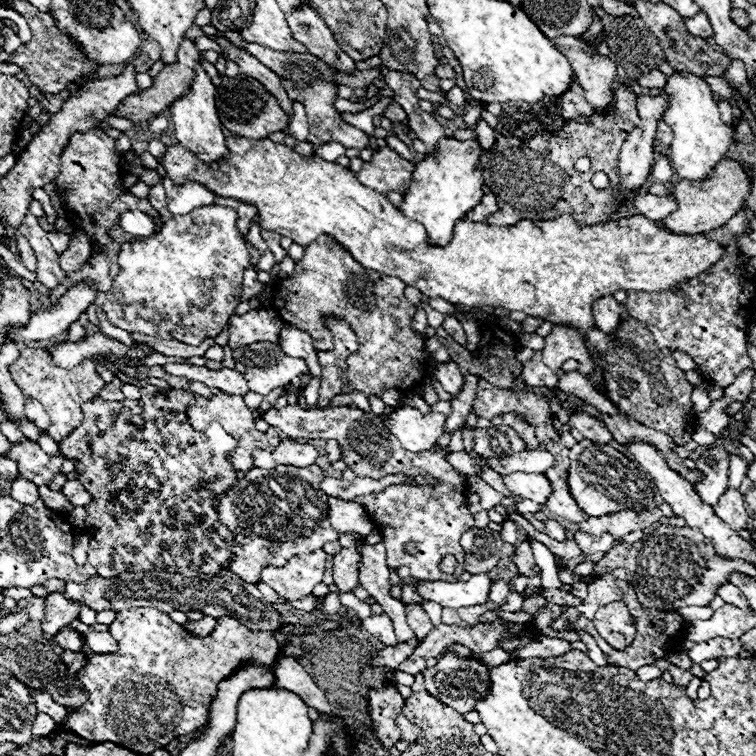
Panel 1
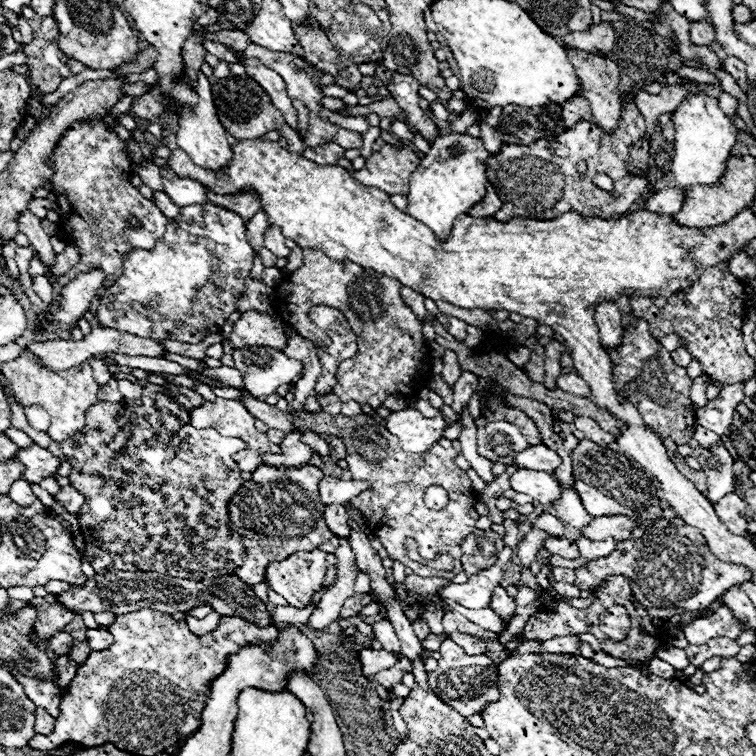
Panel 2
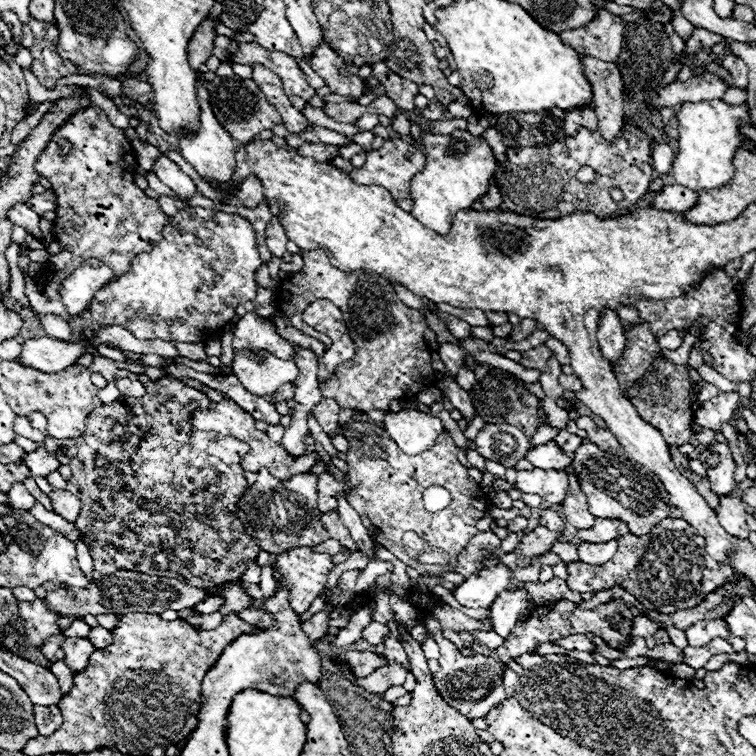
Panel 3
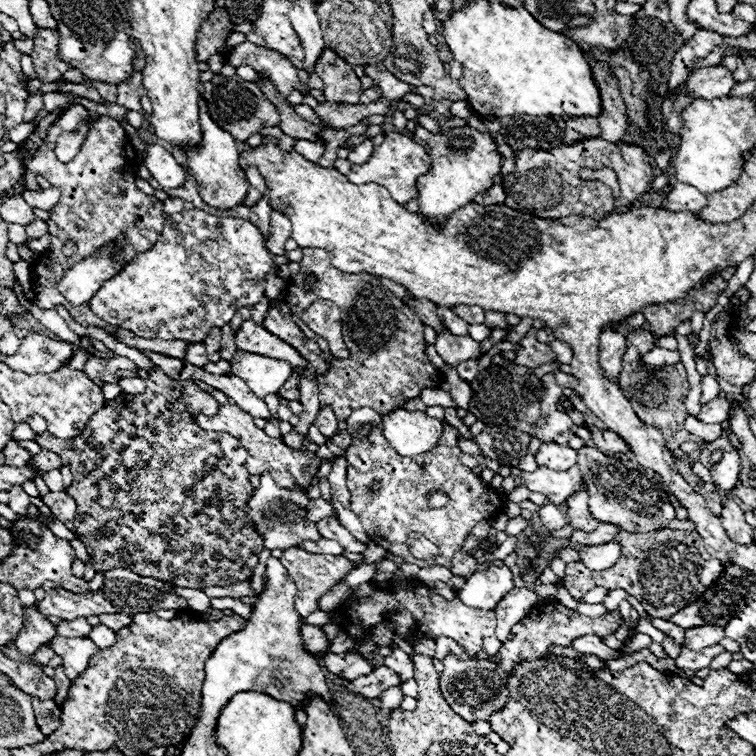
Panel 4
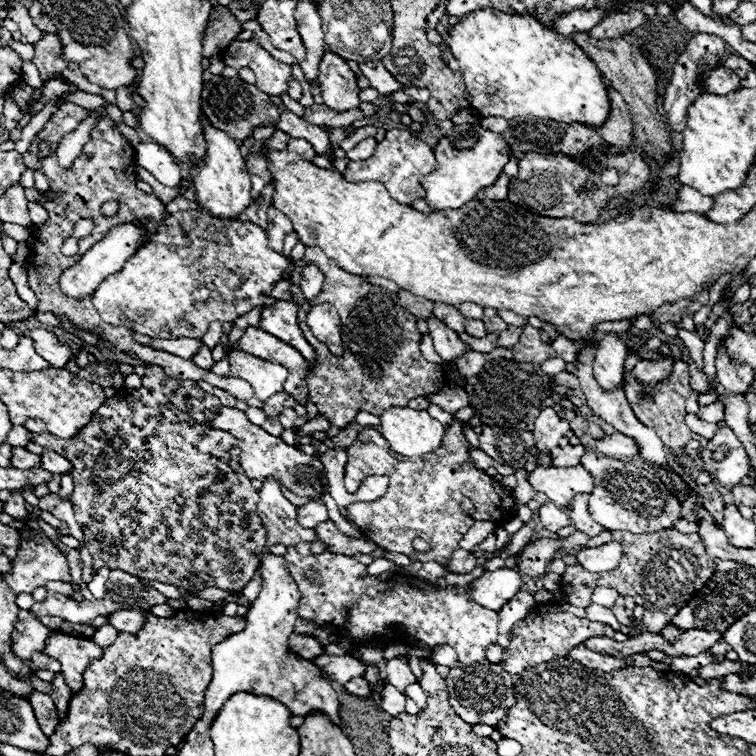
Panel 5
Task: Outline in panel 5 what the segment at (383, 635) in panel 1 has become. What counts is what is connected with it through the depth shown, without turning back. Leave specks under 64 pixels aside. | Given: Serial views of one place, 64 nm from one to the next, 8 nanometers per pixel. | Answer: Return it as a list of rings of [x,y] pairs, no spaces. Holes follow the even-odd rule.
[[[394,658],[394,660],[388,660],[386,666],[386,676],[388,676],[388,684],[392,684],[394,688],[398,688],[402,694],[406,692],[406,688],[416,682],[406,658]]]

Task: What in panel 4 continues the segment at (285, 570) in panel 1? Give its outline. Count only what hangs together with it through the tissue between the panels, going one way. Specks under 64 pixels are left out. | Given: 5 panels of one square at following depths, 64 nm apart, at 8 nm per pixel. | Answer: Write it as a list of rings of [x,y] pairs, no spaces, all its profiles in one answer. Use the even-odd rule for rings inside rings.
[[[288,548],[284,550],[282,558],[284,560],[284,568],[288,570],[288,574],[292,576],[296,588],[298,588],[298,596],[296,596],[296,610],[302,618],[306,618],[308,614],[320,610],[318,608],[318,600],[332,590],[340,580],[344,580],[348,576],[348,572],[352,572],[356,568],[354,562],[350,562],[344,556],[332,556],[332,554],[310,554],[304,552],[302,548]]]

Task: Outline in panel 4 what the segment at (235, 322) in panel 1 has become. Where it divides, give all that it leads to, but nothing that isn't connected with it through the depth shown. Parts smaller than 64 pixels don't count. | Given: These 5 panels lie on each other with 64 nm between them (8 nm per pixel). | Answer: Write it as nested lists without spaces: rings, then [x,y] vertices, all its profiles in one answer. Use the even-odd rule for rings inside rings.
[[[246,320],[238,334],[236,334],[236,346],[244,352],[256,352],[260,356],[268,356],[274,360],[286,360],[292,364],[292,370],[304,370],[308,362],[292,348],[290,344],[284,344],[278,336],[272,336],[264,326],[254,324],[252,320]]]

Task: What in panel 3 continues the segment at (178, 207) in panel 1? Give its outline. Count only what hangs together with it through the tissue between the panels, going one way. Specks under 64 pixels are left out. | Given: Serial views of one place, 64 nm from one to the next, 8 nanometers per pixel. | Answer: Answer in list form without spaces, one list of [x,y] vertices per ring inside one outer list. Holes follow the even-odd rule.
[[[160,152],[160,156],[154,160],[152,164],[152,172],[158,176],[158,180],[162,184],[166,184],[168,188],[172,188],[174,192],[182,194],[182,196],[192,196],[196,190],[196,184],[192,182],[190,176],[186,176],[168,156],[164,156]]]

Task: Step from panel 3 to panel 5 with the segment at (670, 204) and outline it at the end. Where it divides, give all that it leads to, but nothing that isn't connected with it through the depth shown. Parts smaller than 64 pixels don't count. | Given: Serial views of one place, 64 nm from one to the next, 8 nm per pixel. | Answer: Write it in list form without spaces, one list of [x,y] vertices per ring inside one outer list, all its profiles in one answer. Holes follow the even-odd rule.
[[[684,186],[680,190],[680,196],[678,196],[676,204],[672,208],[676,212],[698,212],[698,214],[706,214],[712,206],[714,206],[714,198],[712,196],[704,196],[700,192]]]

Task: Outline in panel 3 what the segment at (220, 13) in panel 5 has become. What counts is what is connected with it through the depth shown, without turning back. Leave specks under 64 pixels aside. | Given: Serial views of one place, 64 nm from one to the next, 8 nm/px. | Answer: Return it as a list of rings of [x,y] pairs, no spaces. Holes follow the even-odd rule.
[[[220,16],[216,20],[204,20],[200,24],[200,28],[196,28],[194,36],[192,36],[192,44],[188,44],[190,48],[190,64],[192,68],[198,72],[198,66],[204,64],[214,50],[214,38],[216,38],[216,26],[220,24]]]

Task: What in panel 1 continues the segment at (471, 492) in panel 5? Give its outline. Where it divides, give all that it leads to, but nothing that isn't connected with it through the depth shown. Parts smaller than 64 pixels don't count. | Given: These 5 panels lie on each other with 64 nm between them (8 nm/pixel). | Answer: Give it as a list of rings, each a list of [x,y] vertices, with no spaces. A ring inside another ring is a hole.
[[[286,406],[284,410],[270,408],[260,416],[270,426],[280,428],[286,436],[292,438],[324,438],[338,440],[342,448],[342,460],[356,476],[368,476],[372,480],[380,480],[388,474],[404,474],[404,476],[426,476],[432,474],[438,482],[434,486],[428,484],[392,484],[382,492],[374,492],[368,496],[356,498],[356,502],[366,510],[370,520],[376,524],[384,538],[386,546],[386,562],[390,568],[408,566],[414,578],[420,580],[444,580],[444,572],[438,570],[438,562],[444,554],[456,556],[460,560],[462,546],[460,538],[468,528],[474,528],[474,516],[468,510],[468,484],[466,476],[456,472],[446,462],[450,448],[444,450],[428,450],[428,452],[408,452],[400,446],[396,436],[388,432],[382,418],[372,412],[362,412],[360,408],[310,408],[302,410],[300,406]],[[414,540],[418,548],[418,556],[410,556],[404,550],[404,542]]]

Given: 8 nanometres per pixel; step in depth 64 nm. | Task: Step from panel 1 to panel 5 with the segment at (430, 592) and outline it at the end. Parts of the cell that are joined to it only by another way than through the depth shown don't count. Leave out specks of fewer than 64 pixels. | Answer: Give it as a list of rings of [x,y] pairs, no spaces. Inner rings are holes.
[[[510,568],[500,570],[486,570],[480,578],[472,582],[470,598],[482,604],[490,610],[500,610],[504,604],[508,604],[520,590],[524,590],[524,582],[518,572]]]

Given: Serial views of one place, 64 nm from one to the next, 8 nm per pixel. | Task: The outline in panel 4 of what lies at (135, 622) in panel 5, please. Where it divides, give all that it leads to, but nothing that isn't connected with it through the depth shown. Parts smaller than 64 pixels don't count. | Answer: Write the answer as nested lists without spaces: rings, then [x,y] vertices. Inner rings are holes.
[[[116,612],[116,614],[106,614],[106,616],[98,616],[100,622],[112,630],[118,630],[118,628],[124,628],[124,626],[130,626],[132,624],[132,616],[130,614],[122,614],[122,612]]]

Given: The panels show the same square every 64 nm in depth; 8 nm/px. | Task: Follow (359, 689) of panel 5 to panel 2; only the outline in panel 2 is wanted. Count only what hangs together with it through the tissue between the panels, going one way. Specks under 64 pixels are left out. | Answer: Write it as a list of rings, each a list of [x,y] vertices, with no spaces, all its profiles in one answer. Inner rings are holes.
[[[402,658],[402,660],[396,662],[392,668],[380,670],[380,672],[376,672],[374,676],[370,676],[368,680],[370,680],[374,686],[382,686],[382,688],[390,690],[390,688],[396,686],[396,684],[402,684],[402,676],[404,676],[406,672],[410,672],[410,670],[412,670],[410,660]]]

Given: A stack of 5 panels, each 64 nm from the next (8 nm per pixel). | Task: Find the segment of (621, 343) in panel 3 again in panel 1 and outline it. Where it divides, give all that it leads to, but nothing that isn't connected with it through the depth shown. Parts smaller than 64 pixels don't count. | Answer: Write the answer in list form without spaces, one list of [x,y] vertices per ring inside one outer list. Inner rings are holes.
[[[606,296],[602,300],[596,300],[592,306],[592,316],[596,322],[596,328],[604,332],[606,336],[614,336],[620,326],[620,304],[614,300],[614,296]]]

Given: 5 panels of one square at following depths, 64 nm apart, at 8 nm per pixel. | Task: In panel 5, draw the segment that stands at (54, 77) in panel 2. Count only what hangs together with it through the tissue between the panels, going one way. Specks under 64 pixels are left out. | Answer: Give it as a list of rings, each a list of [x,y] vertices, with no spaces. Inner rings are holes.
[[[42,34],[42,40],[34,44],[34,66],[38,68],[42,80],[48,80],[54,74],[60,74],[68,62],[62,54],[62,44],[56,34]]]

